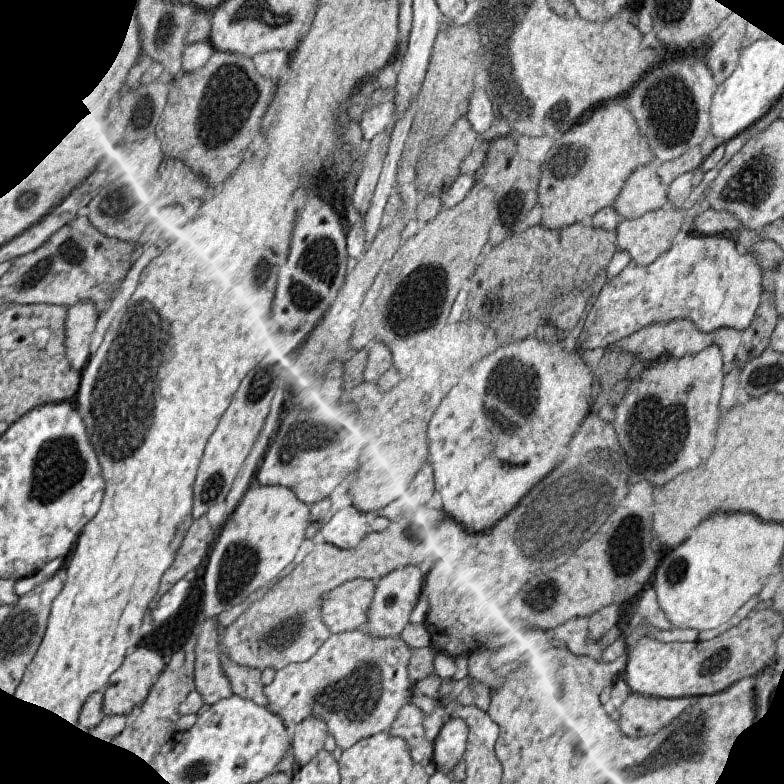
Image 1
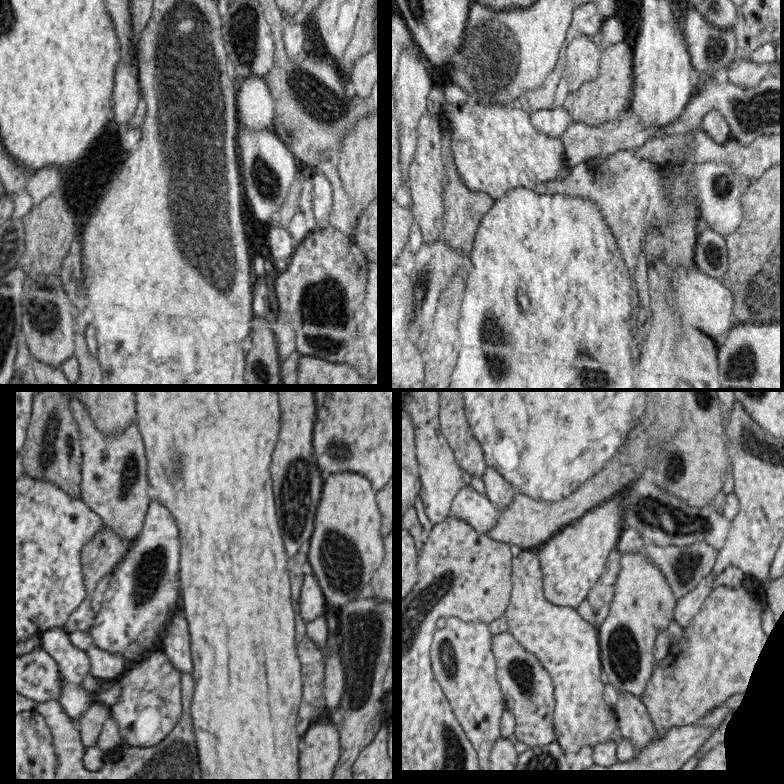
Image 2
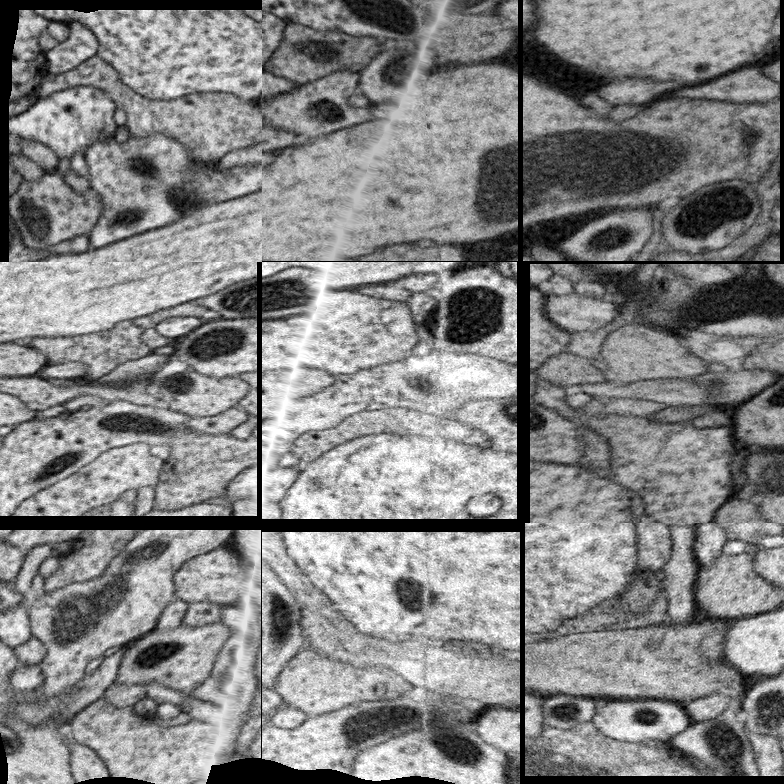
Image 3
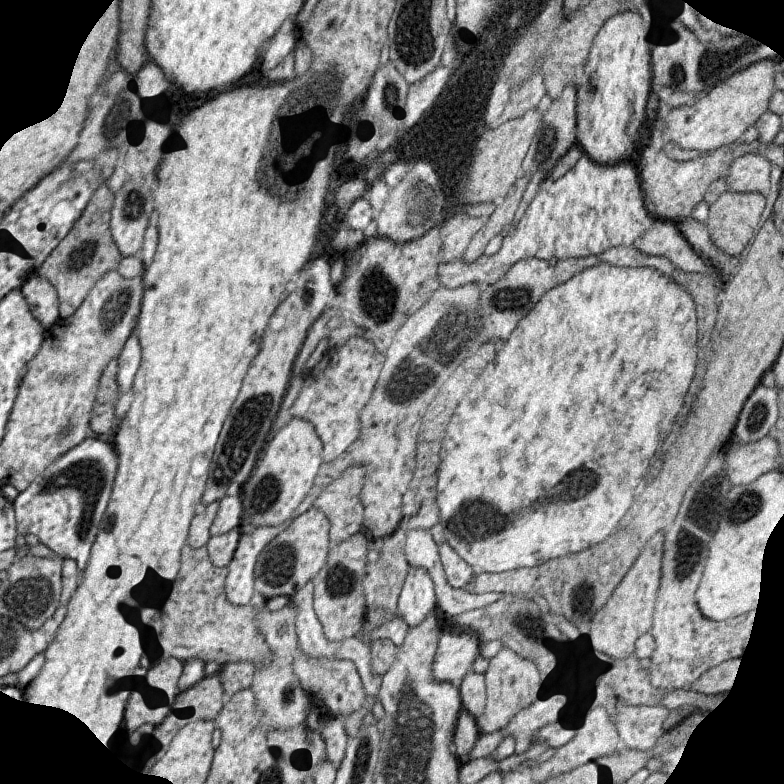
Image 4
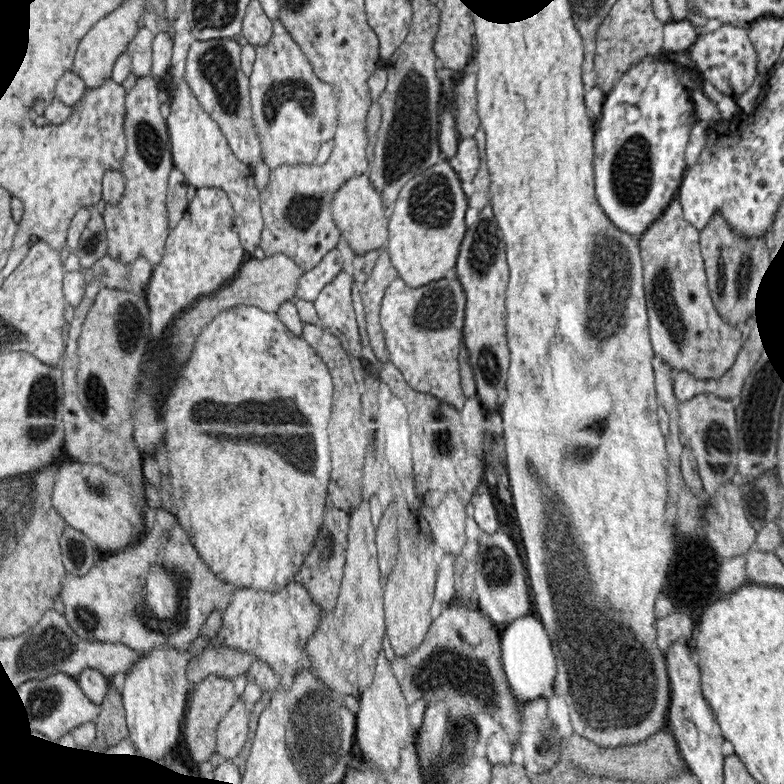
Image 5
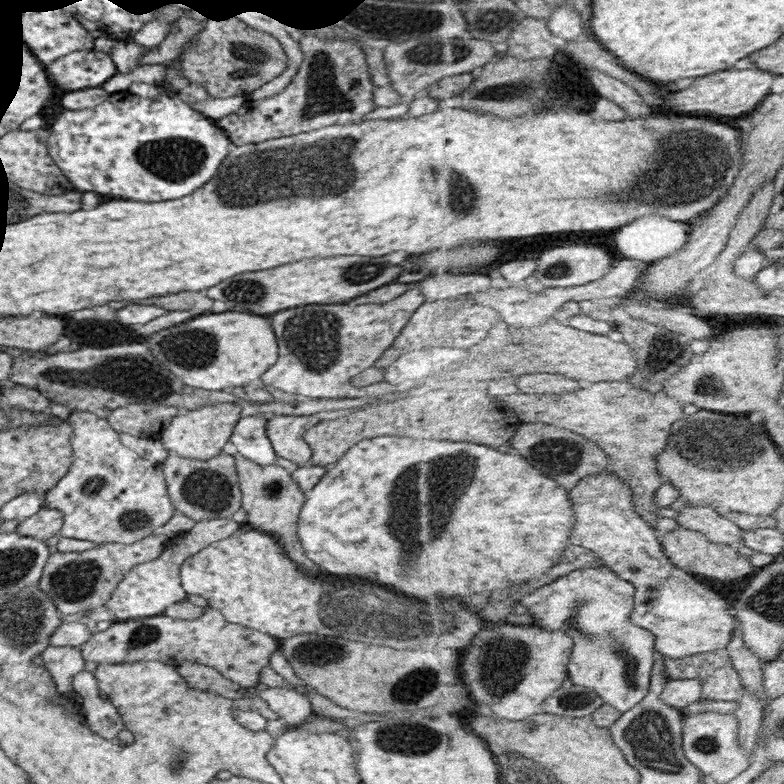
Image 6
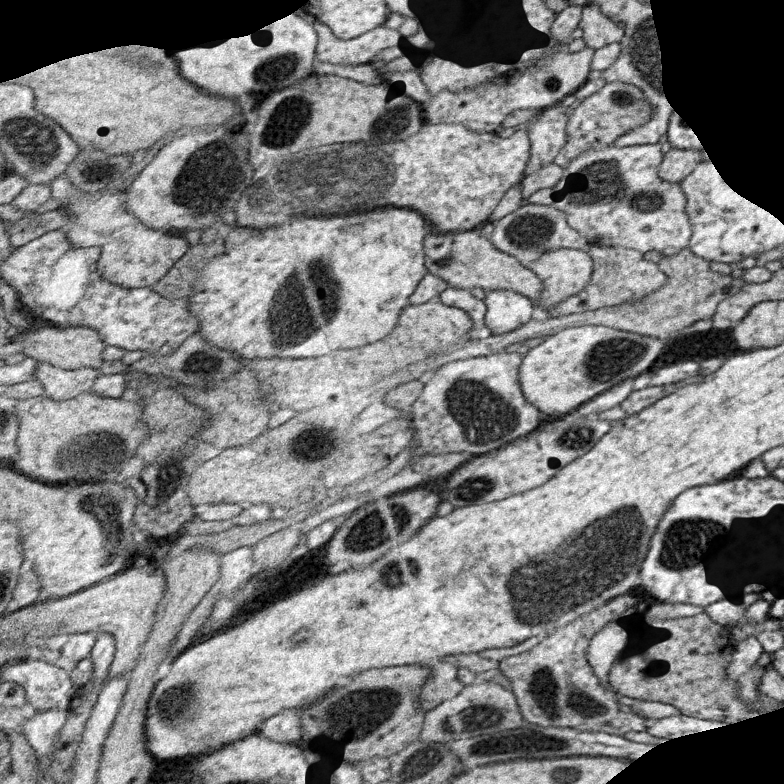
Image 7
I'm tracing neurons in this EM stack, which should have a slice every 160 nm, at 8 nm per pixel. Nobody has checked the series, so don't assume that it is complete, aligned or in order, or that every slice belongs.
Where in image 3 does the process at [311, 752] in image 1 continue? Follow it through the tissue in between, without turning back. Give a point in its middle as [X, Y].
[1, 562]

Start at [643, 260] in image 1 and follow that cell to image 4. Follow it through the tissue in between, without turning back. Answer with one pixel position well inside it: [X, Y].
[733, 219]

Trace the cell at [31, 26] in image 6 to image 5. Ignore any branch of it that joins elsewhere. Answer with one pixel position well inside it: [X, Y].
[767, 35]

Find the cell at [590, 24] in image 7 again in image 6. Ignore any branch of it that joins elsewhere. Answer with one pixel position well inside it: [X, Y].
[61, 664]

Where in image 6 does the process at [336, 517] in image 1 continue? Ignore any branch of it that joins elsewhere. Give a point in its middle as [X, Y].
[249, 438]

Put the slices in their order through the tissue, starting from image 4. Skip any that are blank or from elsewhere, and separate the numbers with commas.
4, 3, 2, 5, 6, 7, 1

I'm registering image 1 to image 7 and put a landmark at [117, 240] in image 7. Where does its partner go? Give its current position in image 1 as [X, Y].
[699, 339]

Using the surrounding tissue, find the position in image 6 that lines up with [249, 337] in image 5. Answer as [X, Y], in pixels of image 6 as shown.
[322, 529]

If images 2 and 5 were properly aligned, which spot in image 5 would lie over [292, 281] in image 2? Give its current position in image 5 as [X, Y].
[472, 476]

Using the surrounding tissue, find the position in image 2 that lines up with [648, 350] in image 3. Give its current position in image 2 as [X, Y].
[358, 140]

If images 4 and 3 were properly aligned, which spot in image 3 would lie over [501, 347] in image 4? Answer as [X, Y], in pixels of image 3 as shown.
[483, 449]

